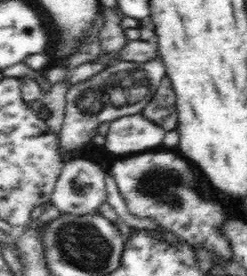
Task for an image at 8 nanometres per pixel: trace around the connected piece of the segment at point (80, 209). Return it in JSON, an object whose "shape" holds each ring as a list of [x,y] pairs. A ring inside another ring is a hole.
{"shape":[[[75,157],[65,162],[50,202],[62,213],[87,215],[106,203],[107,172],[96,162]]]}

